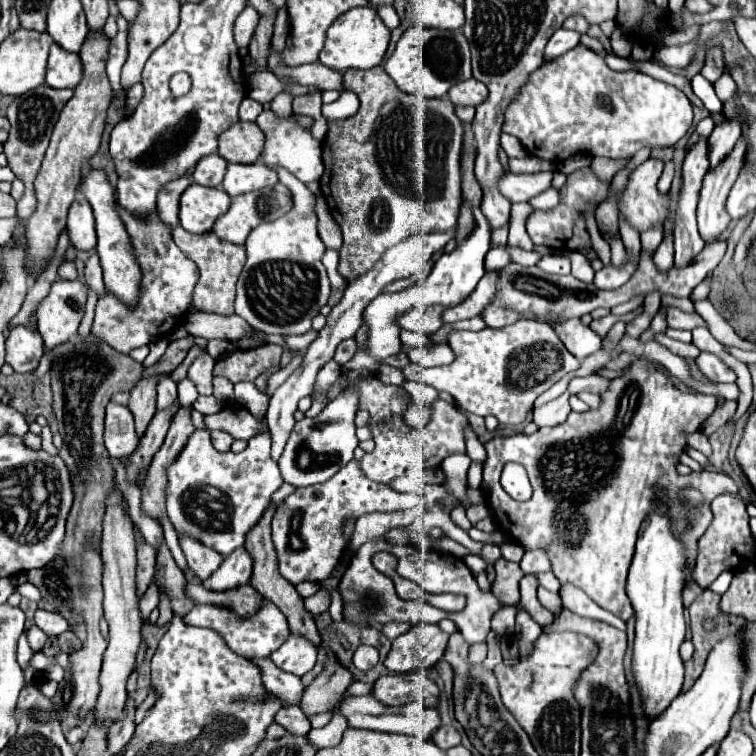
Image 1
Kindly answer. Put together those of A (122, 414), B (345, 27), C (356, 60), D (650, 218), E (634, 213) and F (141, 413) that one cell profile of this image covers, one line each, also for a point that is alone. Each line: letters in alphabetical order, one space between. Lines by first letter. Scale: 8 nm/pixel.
A
B C
D E
F

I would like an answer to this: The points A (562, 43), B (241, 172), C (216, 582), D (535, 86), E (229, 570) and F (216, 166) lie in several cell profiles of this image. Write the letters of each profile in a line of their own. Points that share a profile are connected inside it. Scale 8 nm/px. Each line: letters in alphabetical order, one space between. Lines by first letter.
A
B
C E
D
F

